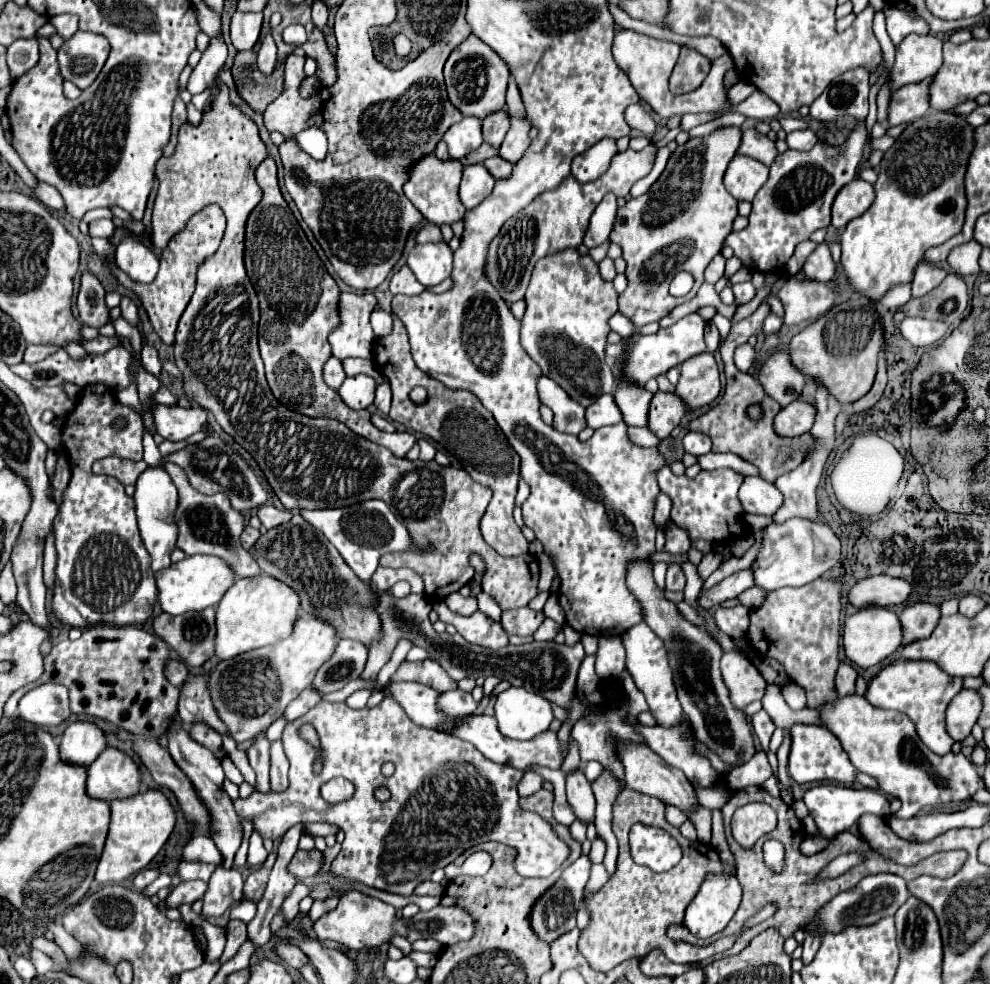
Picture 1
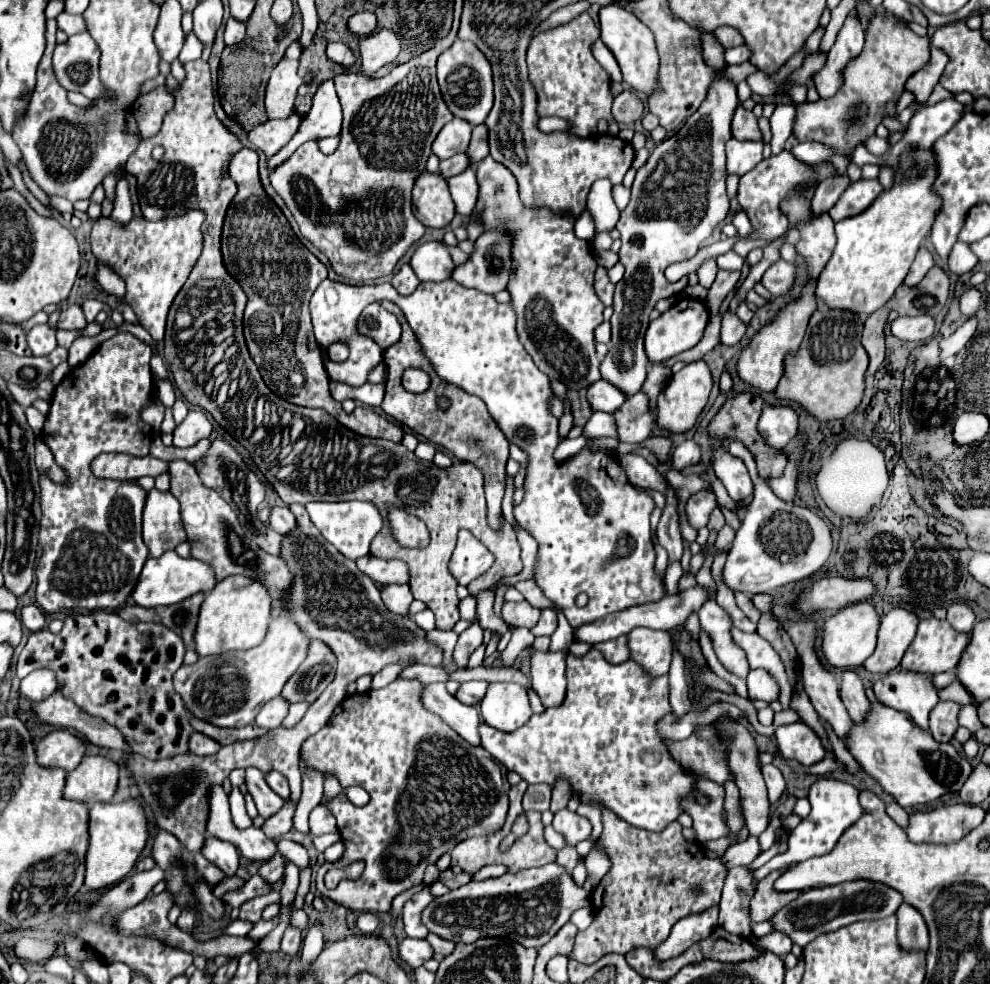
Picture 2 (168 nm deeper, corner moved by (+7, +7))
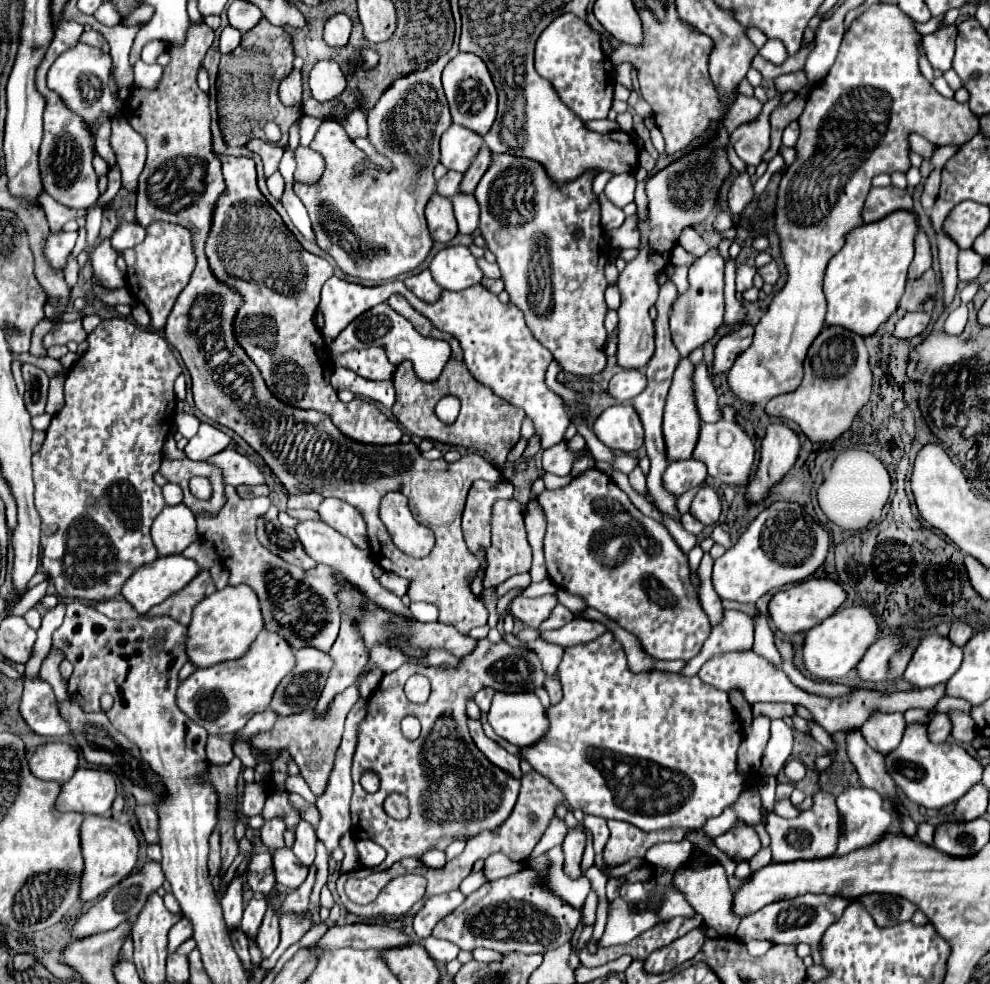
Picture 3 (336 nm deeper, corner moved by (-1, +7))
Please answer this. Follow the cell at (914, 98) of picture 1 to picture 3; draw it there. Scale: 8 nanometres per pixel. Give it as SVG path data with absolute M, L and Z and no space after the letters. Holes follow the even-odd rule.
M945 26L935 30L933 34L923 36L925 56L931 62L933 70L947 72L951 68L951 60L955 54L955 36L957 36L955 26Z

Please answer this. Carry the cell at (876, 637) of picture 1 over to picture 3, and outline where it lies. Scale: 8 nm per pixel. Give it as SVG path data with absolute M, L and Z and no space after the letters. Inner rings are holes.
M869 606L841 608L807 632L803 644L805 668L809 670L811 676L821 680L843 678L849 670L853 670L859 664L859 660L865 656L869 646L877 640L877 634L879 634L879 622L875 612L869 610Z

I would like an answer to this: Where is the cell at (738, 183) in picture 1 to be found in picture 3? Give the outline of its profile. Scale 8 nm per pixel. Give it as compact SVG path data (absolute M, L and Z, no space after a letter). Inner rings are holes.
M771 98L753 124L745 124L731 134L733 150L749 166L757 166L763 160L763 154L769 150L769 114L775 110L775 106L777 98Z

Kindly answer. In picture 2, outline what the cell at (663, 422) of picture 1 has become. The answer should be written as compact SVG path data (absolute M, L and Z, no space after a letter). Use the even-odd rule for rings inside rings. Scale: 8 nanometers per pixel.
M641 392L629 396L625 404L613 412L613 418L619 442L627 444L639 444L647 440L655 426L655 414L649 410L649 402Z

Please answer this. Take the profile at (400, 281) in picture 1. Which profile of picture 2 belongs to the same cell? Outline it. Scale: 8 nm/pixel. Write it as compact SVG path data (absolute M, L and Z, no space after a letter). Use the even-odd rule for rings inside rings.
M403 264L401 270L391 278L391 284L395 286L395 290L399 294L413 294L415 288L419 286L419 280L417 280L413 268L409 264Z

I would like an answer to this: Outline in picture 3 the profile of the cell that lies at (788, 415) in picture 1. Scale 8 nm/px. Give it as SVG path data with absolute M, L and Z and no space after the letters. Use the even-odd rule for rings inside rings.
M773 422L767 426L767 434L761 446L761 462L755 472L757 480L751 480L747 488L749 502L763 500L767 490L791 470L799 448L799 436L793 428L783 422Z

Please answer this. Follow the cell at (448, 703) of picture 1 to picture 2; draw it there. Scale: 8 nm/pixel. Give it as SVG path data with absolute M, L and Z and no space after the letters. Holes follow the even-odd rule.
M465 682L457 692L457 700L463 704L475 706L485 696L487 686L489 686L489 682Z

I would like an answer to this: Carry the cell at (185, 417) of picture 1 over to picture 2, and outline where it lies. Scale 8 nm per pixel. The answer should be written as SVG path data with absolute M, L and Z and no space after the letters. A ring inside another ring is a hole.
M191 410L189 416L175 428L173 446L189 448L189 446L197 444L199 440L209 438L211 432L213 432L213 426L207 420L207 416L201 410Z

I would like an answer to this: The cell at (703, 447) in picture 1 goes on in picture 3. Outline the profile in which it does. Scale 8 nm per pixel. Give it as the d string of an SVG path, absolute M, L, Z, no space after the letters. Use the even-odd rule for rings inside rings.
M687 458L687 460L675 460L667 466L663 474L665 488L673 492L675 496L681 496L693 486L699 486L707 478L707 468L701 460Z

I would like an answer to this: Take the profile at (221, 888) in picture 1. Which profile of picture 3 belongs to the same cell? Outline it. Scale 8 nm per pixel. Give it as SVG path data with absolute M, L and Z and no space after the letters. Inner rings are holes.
M219 830L213 832L211 840L211 850L209 850L209 874L211 878L217 878L221 874L221 856L219 856Z

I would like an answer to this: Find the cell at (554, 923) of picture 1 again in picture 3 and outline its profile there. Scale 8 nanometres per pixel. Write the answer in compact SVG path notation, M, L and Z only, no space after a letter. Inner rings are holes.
M525 868L507 878L487 882L477 892L469 894L459 908L437 922L433 936L449 940L467 952L483 946L501 954L515 950L523 954L543 954L569 942L579 918L581 914L577 908L549 890L545 872Z

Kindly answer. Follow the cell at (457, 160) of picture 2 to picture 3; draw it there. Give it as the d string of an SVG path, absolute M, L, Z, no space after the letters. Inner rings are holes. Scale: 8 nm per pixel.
M449 170L439 182L437 182L437 192L443 194L443 196L453 196L453 192L459 190L459 184L463 180L463 174L461 172L455 172L455 170Z

